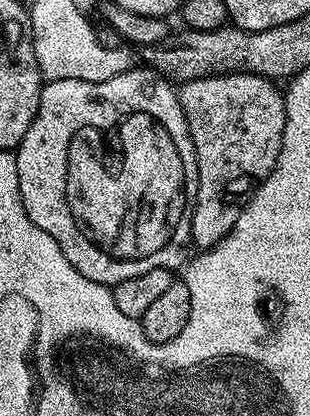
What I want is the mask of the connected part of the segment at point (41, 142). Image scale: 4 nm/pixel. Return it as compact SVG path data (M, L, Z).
M148 67L126 68L124 73L116 73L106 81L84 81L83 79L59 79L40 86L41 98L37 104L37 114L31 119L31 127L17 145L17 174L19 175L19 195L23 211L39 231L45 231L55 239L59 251L67 257L67 263L89 279L89 273L113 273L119 259L111 259L83 235L75 223L65 202L65 160L71 139L81 129L101 127L106 123L116 123L131 113L151 115L167 131L181 133L177 125L187 125L178 90L161 74Z

